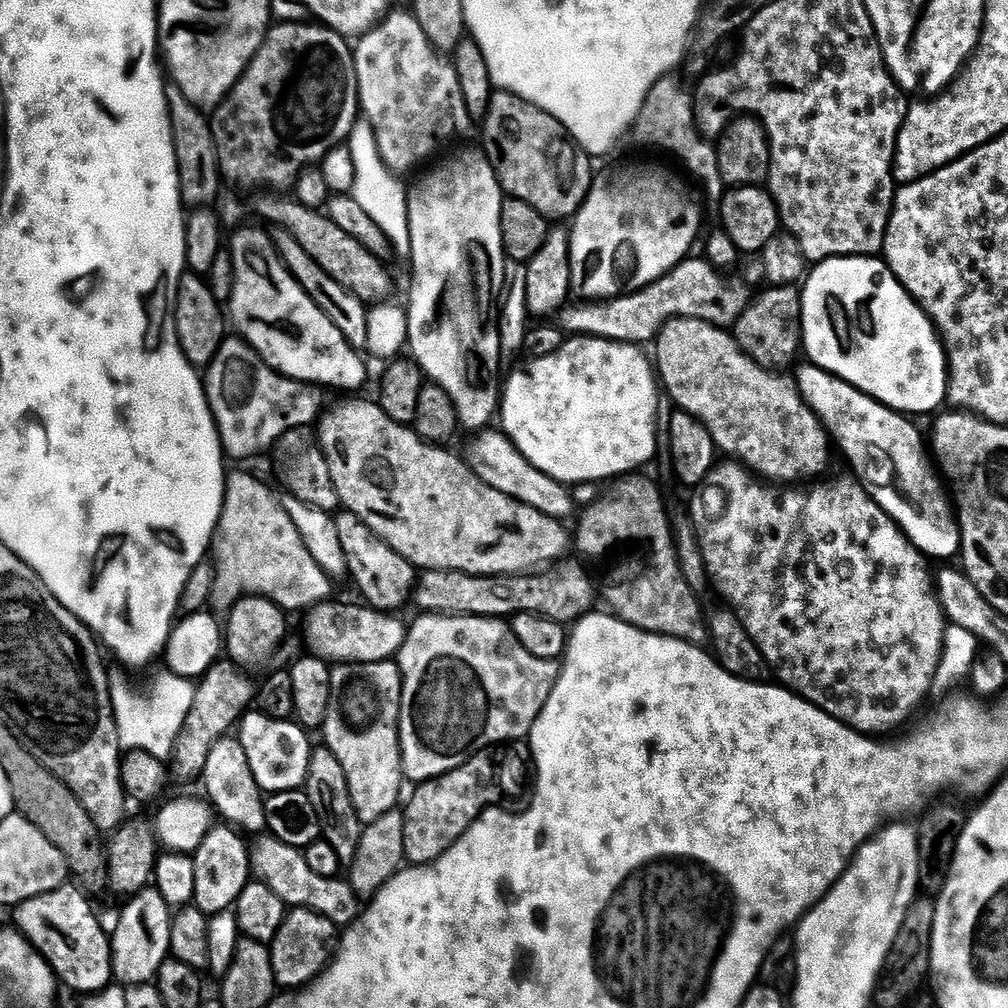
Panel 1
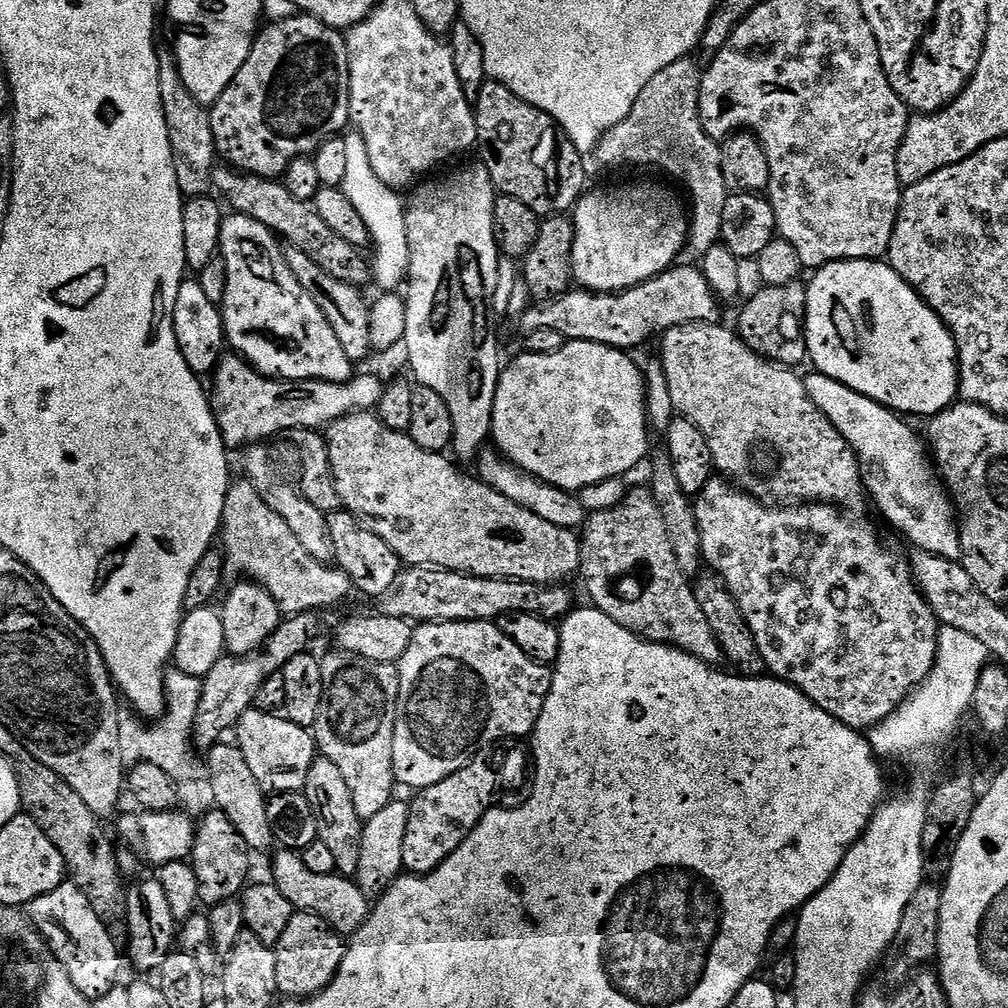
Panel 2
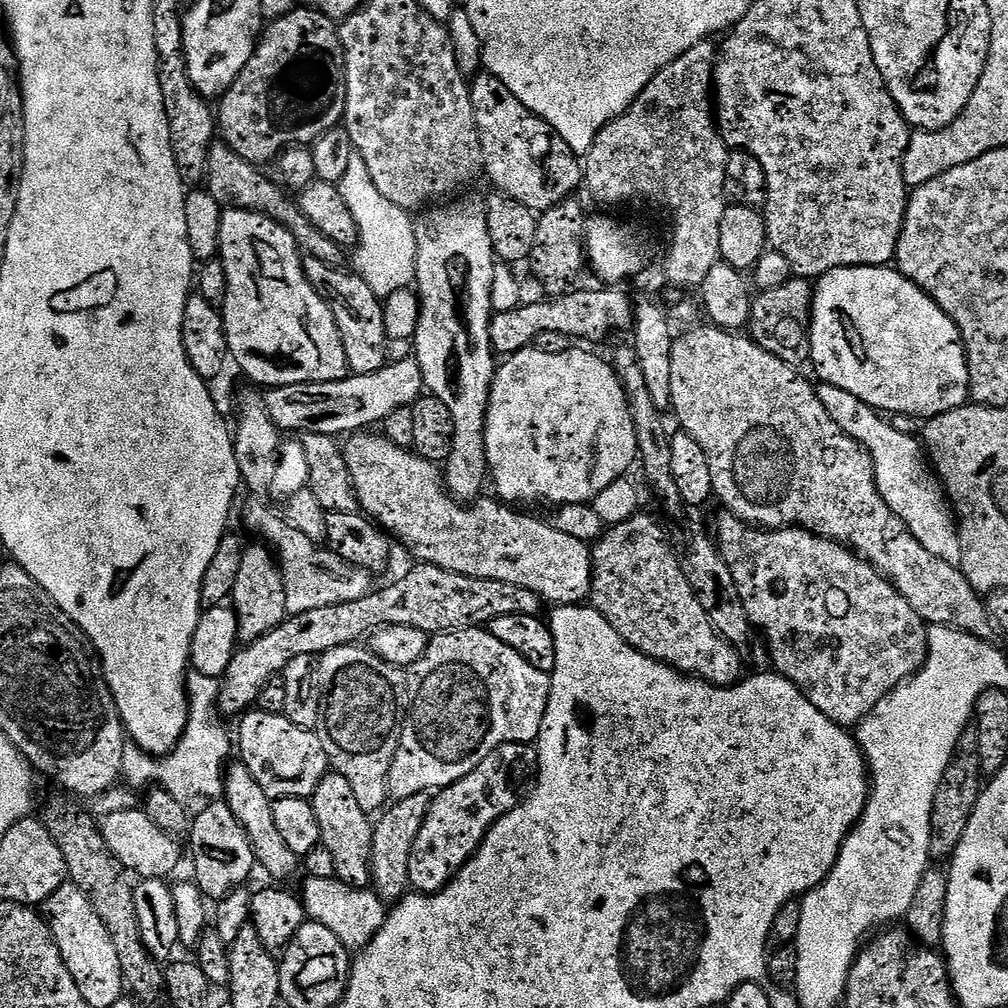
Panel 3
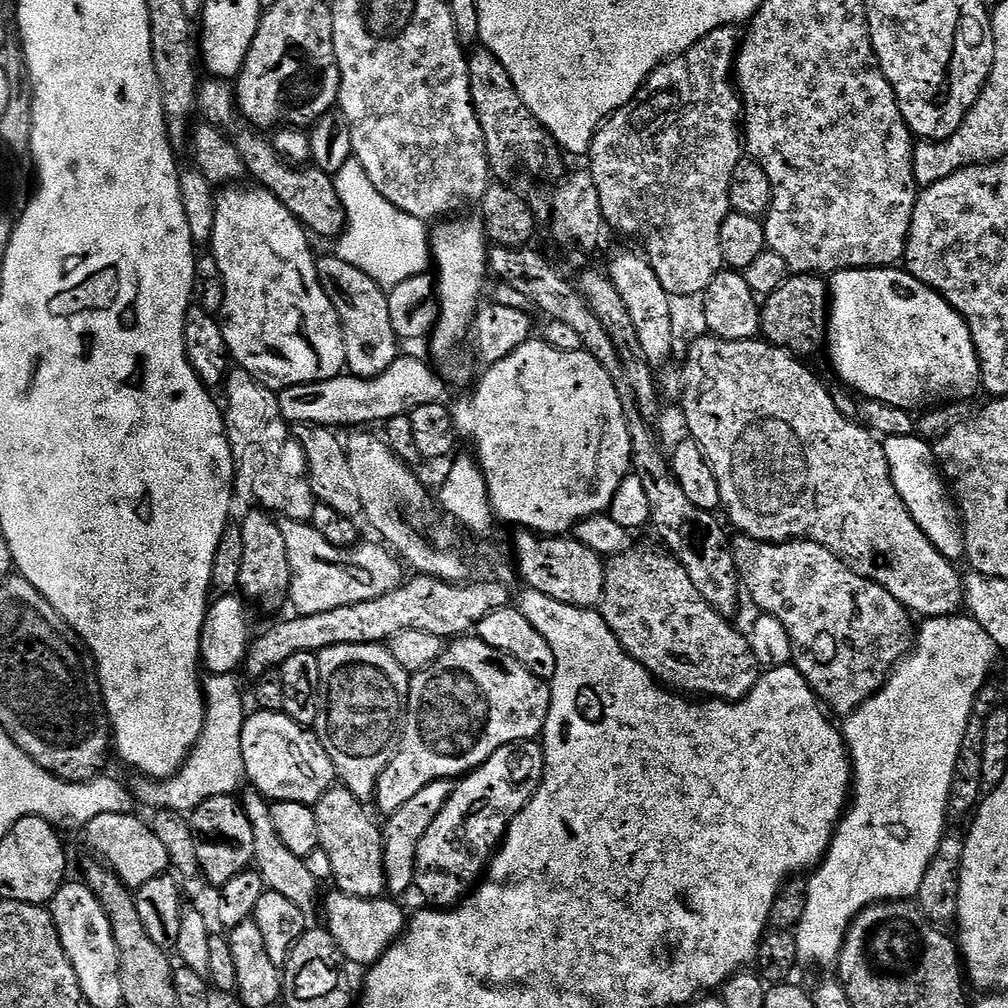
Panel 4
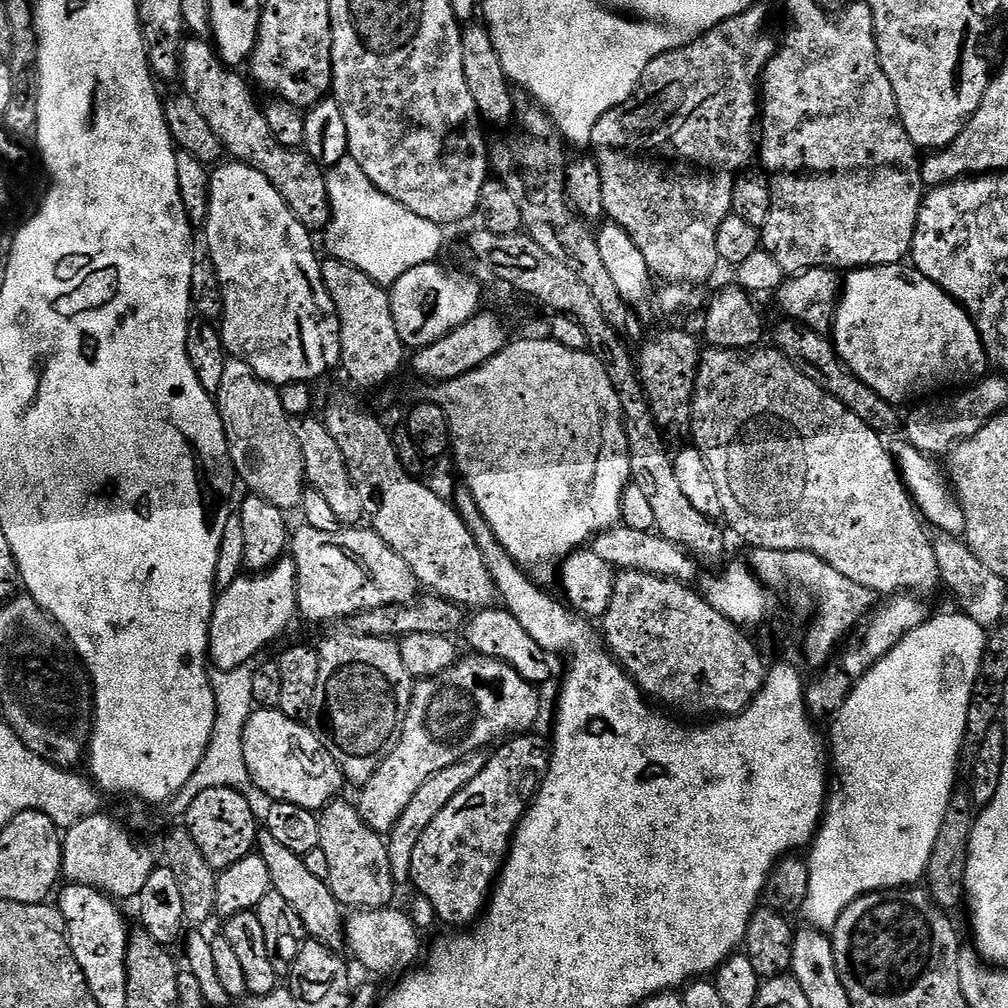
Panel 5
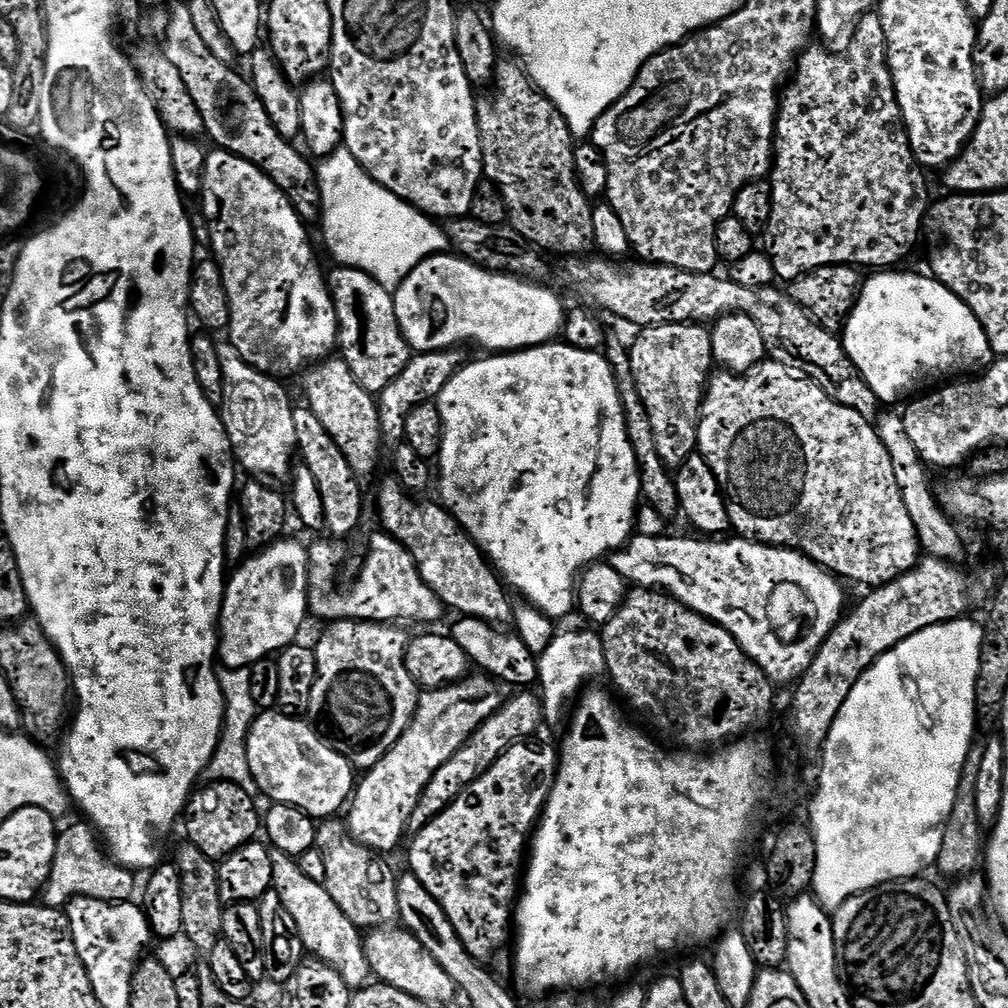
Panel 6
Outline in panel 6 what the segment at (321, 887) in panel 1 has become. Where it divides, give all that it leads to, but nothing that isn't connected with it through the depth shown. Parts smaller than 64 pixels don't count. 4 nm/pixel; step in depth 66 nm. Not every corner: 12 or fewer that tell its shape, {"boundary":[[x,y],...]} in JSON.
{"boundary":[[403,926],[364,936],[369,973],[426,1006],[458,996]]}

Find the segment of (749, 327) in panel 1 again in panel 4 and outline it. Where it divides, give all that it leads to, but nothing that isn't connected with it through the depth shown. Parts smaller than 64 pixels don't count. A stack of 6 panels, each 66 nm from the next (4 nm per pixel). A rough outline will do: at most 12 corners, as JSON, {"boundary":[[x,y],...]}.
{"boundary":[[792,274],[766,296],[763,339],[797,358],[821,351],[830,288]]}

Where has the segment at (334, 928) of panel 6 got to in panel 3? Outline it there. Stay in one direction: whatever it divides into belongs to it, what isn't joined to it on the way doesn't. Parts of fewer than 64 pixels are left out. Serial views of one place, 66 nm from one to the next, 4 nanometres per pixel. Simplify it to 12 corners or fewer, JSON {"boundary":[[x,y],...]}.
{"boundary":[[243,762],[229,763],[223,803],[254,850],[280,880],[298,858],[276,827],[273,797]]}

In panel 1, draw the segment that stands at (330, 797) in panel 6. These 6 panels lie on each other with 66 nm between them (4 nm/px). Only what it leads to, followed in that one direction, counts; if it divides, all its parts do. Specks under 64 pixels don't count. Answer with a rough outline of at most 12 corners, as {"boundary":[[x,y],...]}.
{"boundary":[[244,713],[261,792],[303,789],[314,747],[292,720]]}

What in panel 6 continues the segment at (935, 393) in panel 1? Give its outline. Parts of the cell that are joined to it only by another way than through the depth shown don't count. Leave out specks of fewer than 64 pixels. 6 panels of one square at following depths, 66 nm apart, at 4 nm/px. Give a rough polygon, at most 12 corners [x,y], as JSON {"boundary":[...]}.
{"boundary":[[873,271],[842,329],[884,406],[994,356],[931,274]]}

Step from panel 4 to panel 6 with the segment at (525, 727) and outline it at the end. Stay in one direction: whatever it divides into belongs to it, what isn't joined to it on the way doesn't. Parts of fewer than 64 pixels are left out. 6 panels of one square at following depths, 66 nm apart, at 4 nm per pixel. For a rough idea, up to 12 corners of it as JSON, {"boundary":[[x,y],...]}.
{"boundary":[[472,674],[419,693],[402,738],[355,785],[354,839],[399,846],[438,766],[500,709]]}

